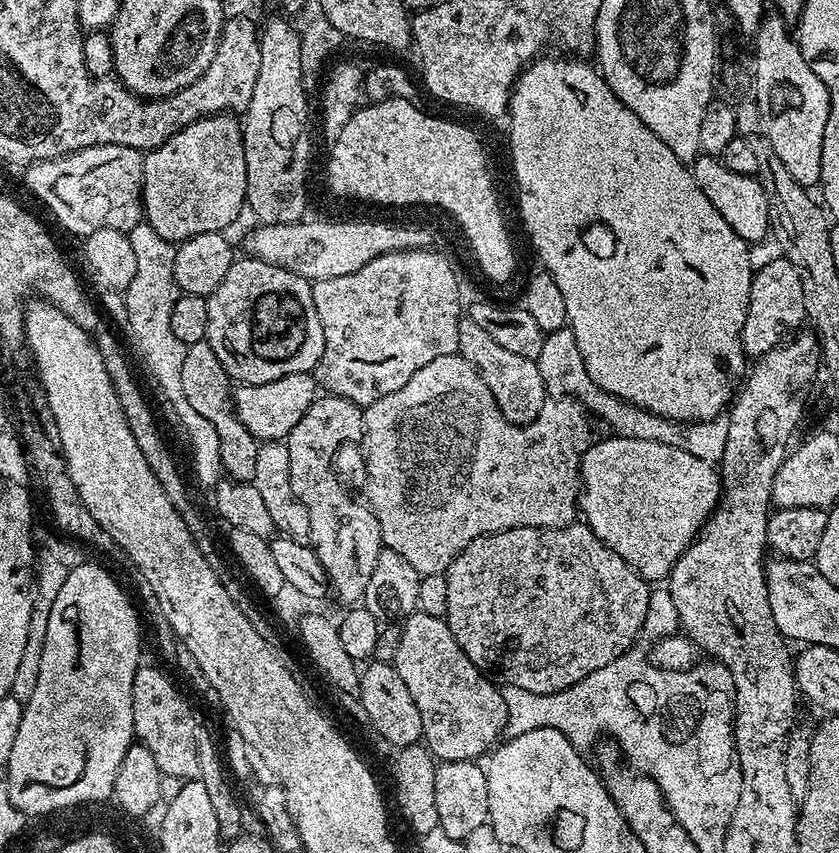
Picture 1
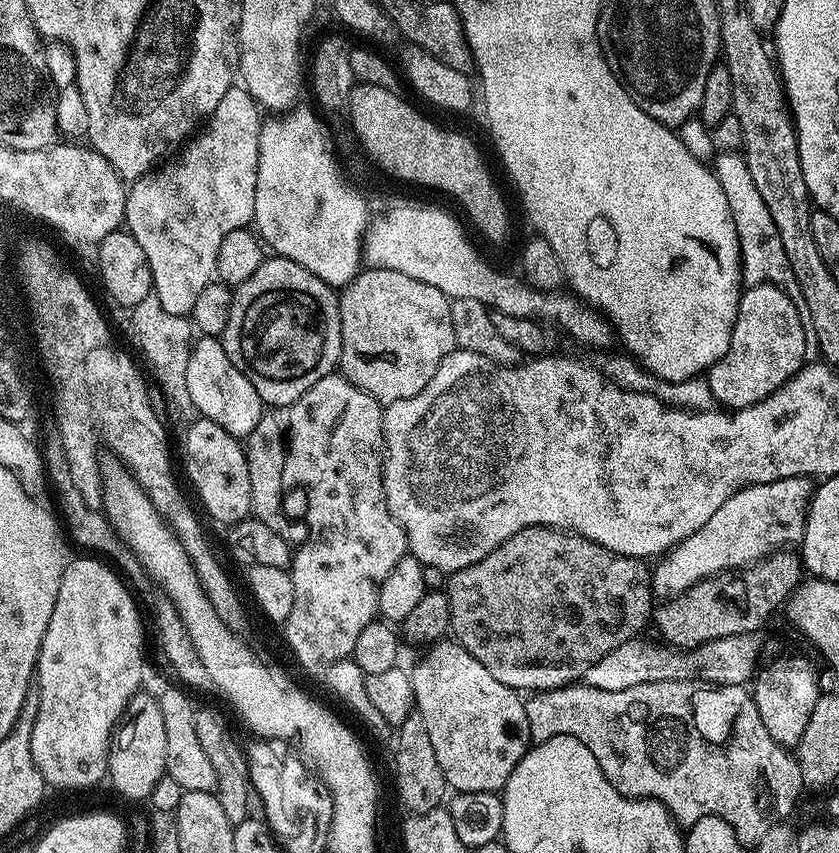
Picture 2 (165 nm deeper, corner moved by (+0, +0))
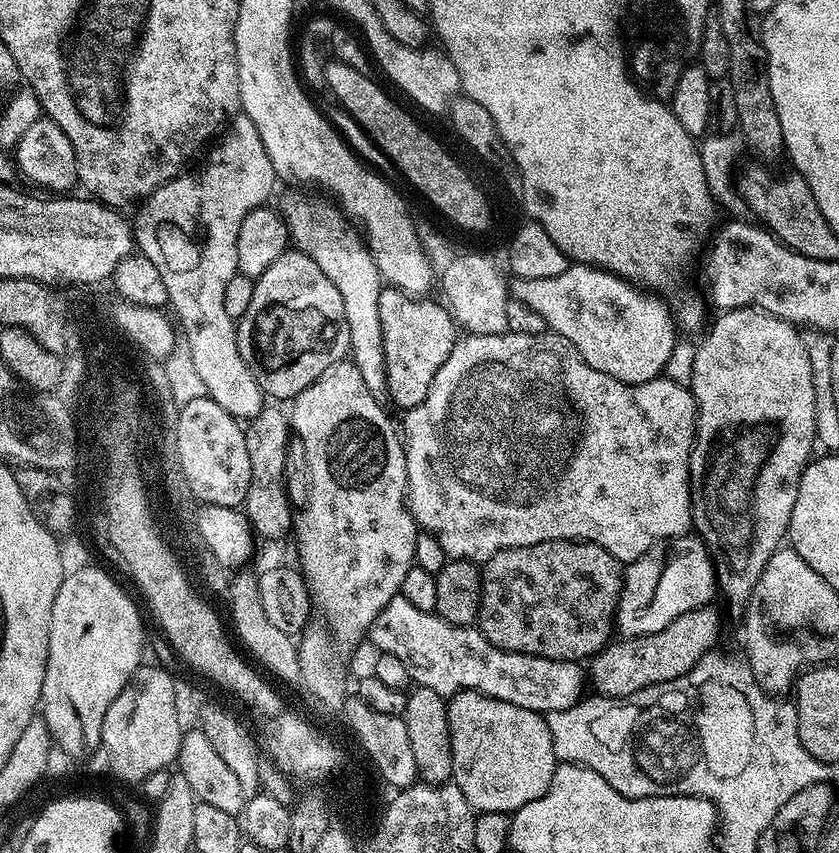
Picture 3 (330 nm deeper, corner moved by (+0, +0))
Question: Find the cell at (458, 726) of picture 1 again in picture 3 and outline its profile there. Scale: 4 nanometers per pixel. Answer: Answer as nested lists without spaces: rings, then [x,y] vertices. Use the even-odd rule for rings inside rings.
[[[456,692],[447,702],[452,780],[473,813],[511,814],[546,794],[558,761],[547,719],[541,713],[481,692]]]

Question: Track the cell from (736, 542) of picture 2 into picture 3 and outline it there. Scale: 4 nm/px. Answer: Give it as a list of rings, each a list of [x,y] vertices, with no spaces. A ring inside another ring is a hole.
[[[695,534],[674,536],[627,565],[614,628],[621,637],[654,634],[666,630],[674,618],[711,605],[715,596],[718,596],[716,570],[704,541]]]

